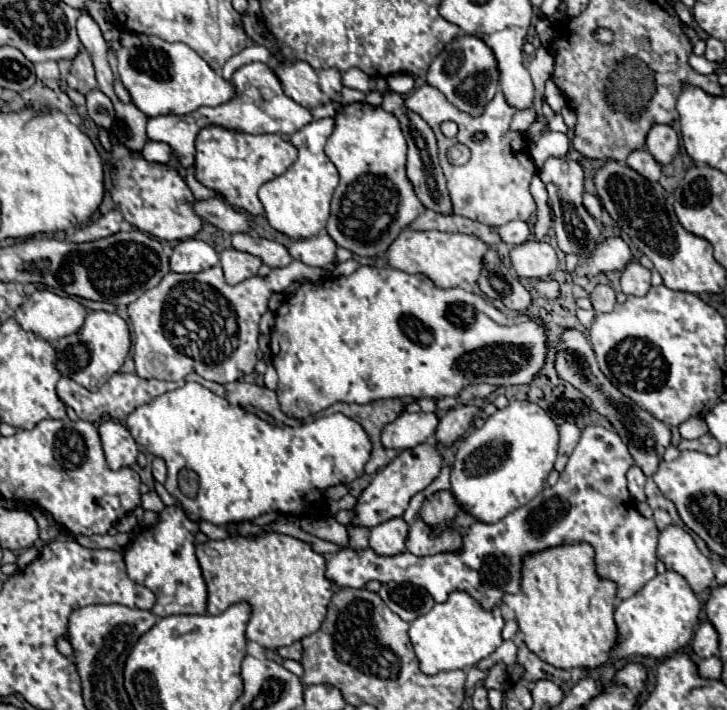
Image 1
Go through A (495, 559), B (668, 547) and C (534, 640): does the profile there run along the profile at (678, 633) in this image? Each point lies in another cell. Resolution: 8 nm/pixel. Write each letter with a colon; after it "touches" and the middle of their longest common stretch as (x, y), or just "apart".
A: touches (638, 589)
B: touches (685, 579)
C: touches (615, 631)

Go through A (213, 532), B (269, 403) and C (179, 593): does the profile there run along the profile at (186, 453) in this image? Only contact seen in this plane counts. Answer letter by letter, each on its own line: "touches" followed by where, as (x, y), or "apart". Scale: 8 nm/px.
A: touches (212, 523)
B: touches (219, 395)
C: touches (188, 515)

